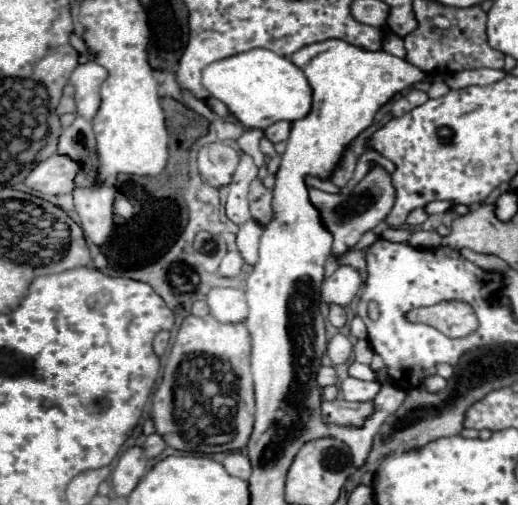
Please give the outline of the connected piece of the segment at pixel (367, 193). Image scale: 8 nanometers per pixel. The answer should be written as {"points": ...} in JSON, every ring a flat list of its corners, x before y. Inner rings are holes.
{"points":[[373,168,351,194,329,194,317,188,309,188,309,202,319,210,321,224,333,234,333,256,341,258,361,240,365,232,373,230,385,220,387,212,391,210,391,204,395,202,395,188,391,184,389,174,383,168]]}

